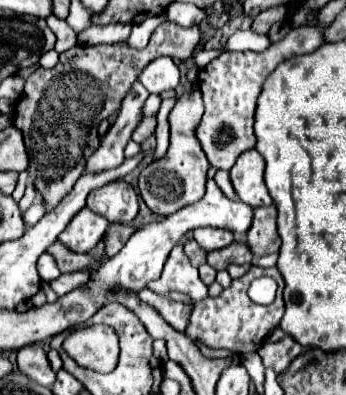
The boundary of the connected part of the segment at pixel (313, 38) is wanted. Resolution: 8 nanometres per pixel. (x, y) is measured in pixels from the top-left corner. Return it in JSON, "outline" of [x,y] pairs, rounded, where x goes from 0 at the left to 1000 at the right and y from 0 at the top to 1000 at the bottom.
{"outline":[[[893,66],[847,71],[818,101],[795,106],[766,132],[645,132],[633,147],[621,147],[616,157],[604,157],[592,172],[575,177],[575,223],[587,233],[592,289],[564,329],[564,344],[616,425],[662,430],[697,385],[737,375],[731,294],[743,273],[743,243],[754,238],[760,208],[777,187],[818,152],[864,137],[893,137],[928,111],[934,111],[928,71],[893,71]]]}

